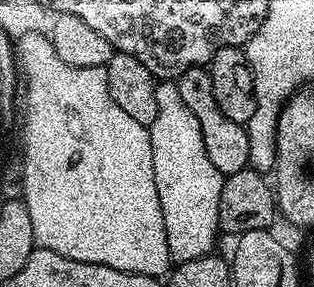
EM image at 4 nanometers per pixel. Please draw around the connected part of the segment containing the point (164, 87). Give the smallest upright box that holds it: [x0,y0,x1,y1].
[150,82,224,264]

